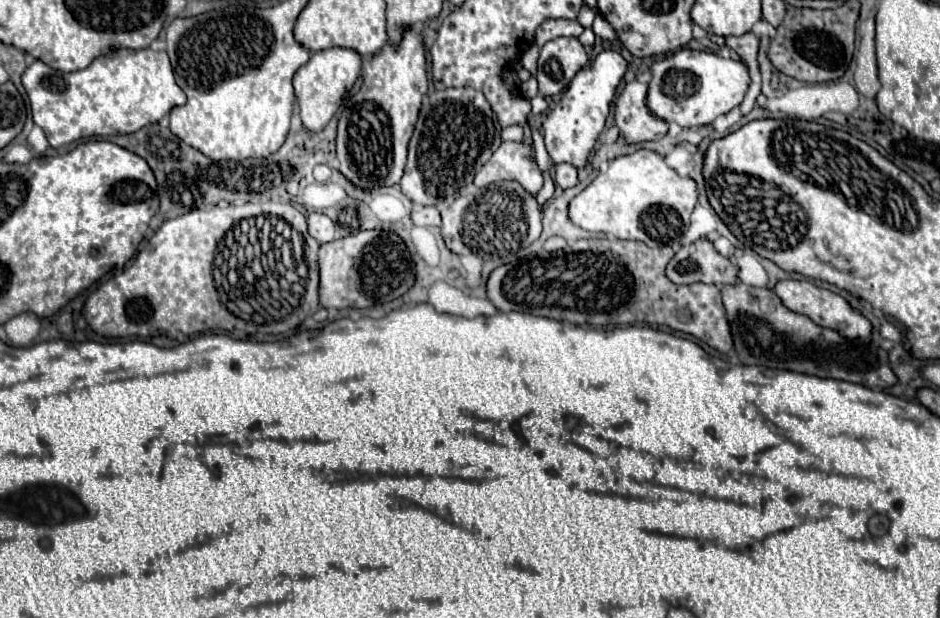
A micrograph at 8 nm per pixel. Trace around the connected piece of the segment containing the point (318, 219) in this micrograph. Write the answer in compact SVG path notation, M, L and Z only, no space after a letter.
M309 213L307 215L307 225L309 225L309 235L317 239L319 243L329 243L335 239L335 225L333 221L323 215L323 213Z

